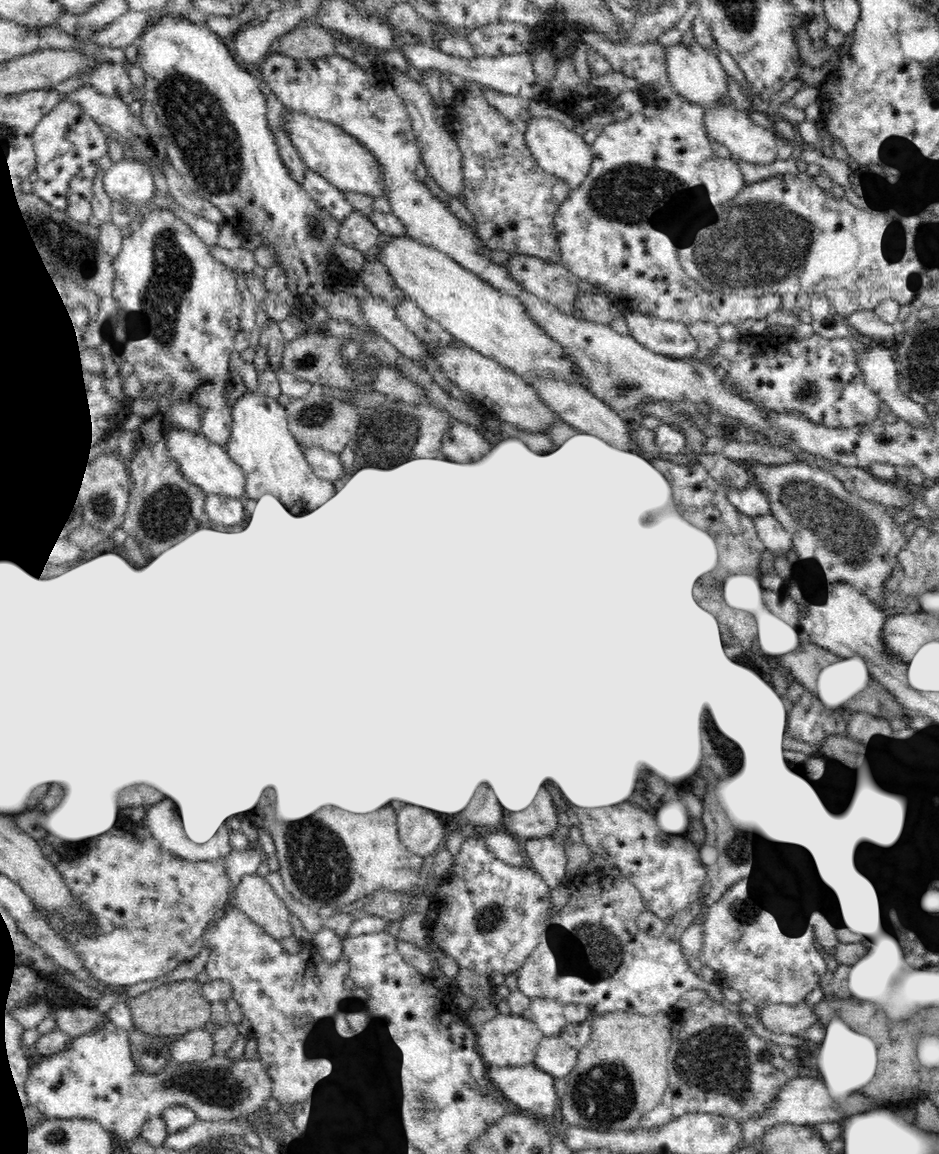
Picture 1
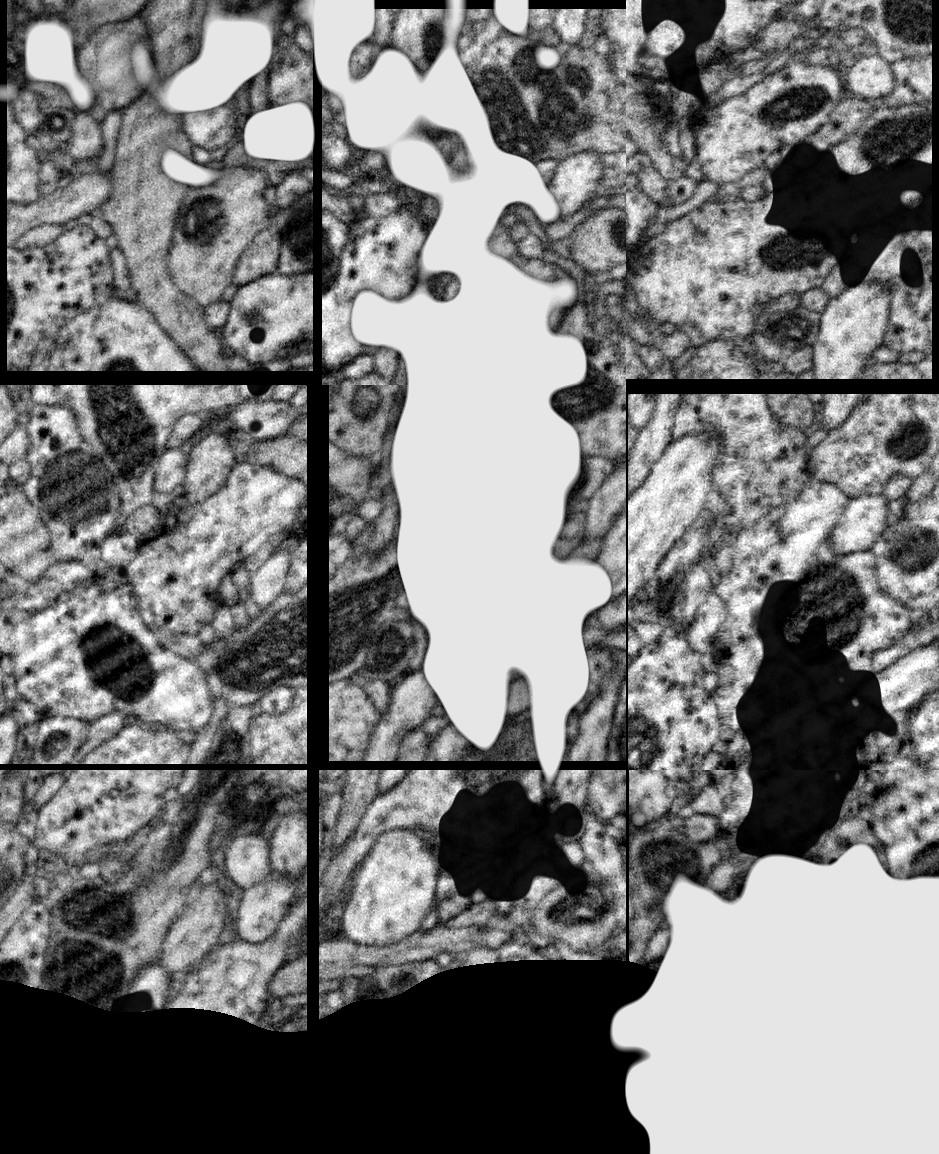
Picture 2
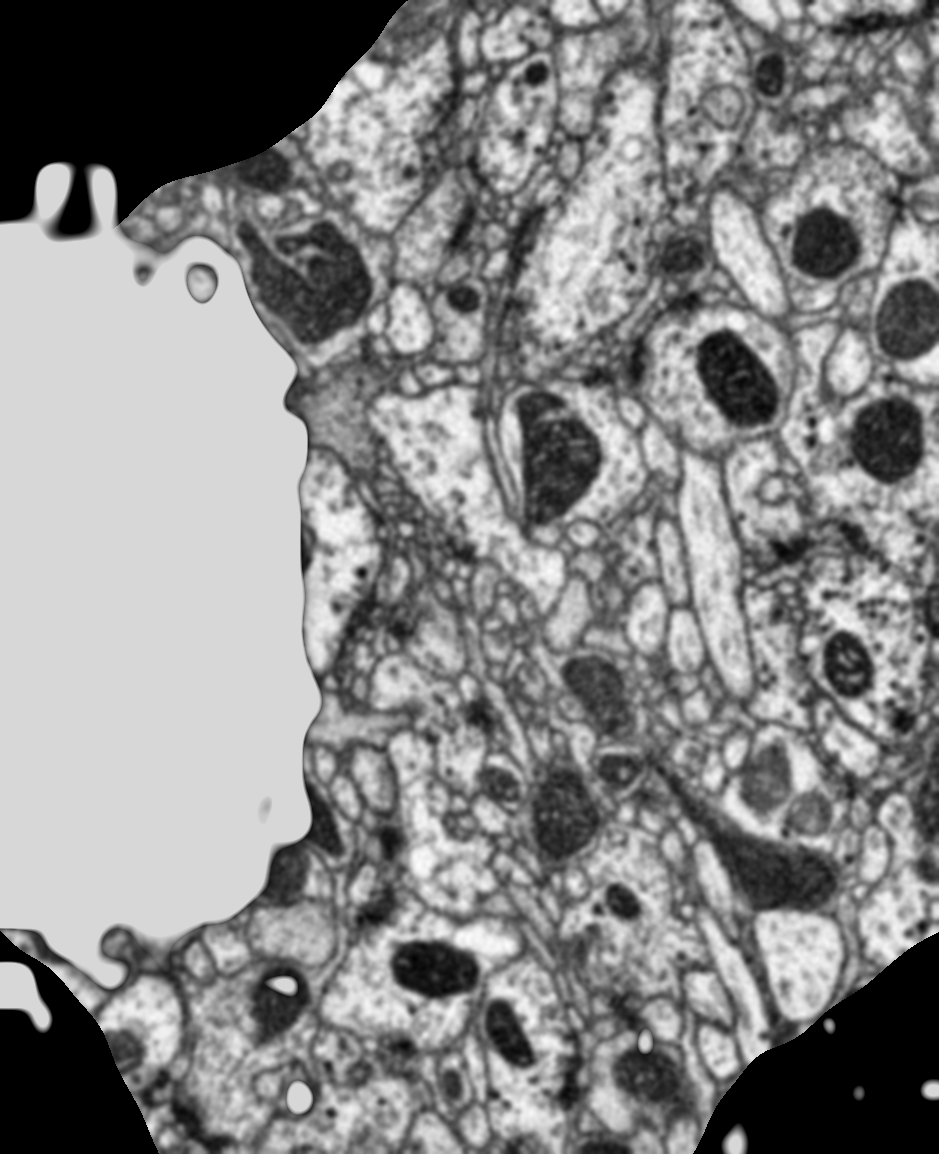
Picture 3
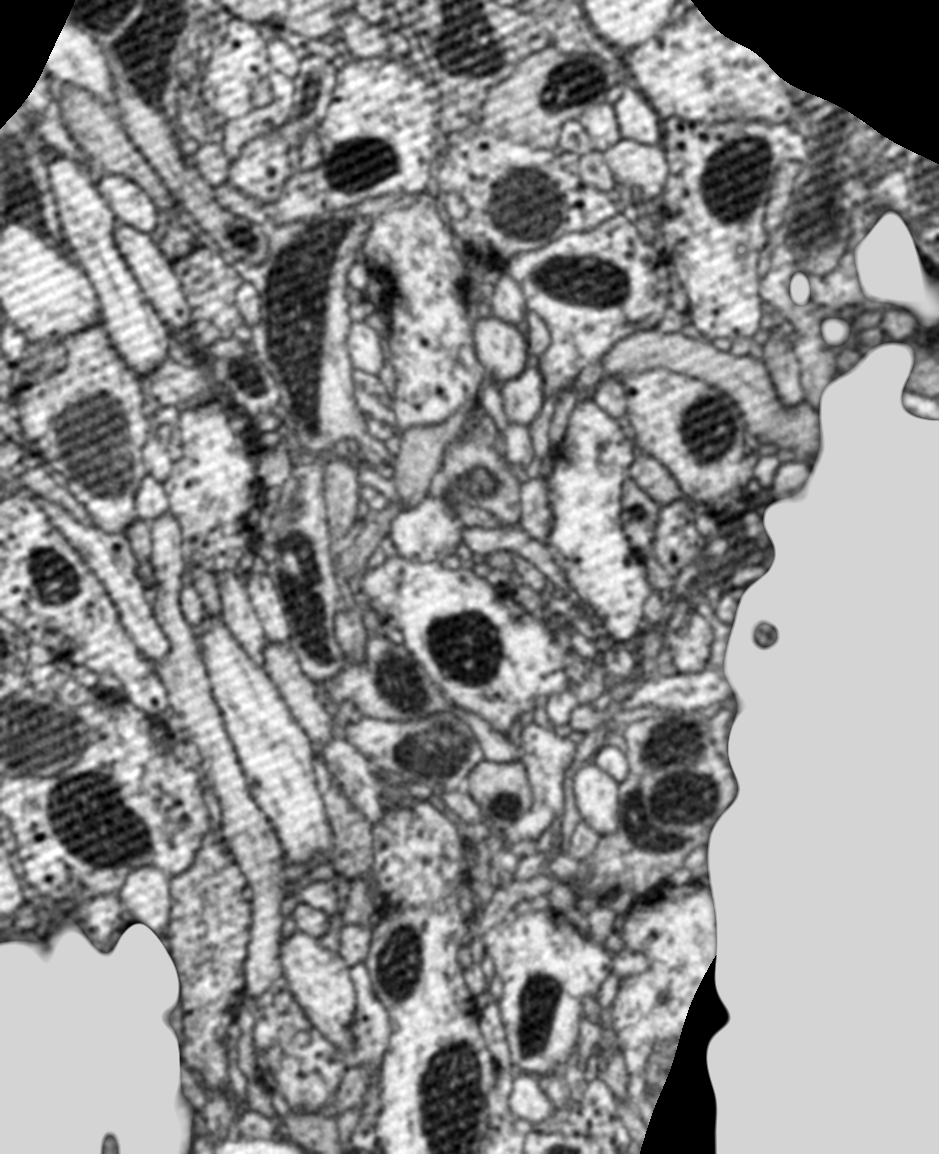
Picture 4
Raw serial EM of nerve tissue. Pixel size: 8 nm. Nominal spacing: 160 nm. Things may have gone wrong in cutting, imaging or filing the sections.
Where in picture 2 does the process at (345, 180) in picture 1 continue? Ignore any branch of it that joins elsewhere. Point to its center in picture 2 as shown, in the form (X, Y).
(852, 328)

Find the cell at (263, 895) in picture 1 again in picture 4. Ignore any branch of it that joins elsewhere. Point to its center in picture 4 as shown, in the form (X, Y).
(783, 365)

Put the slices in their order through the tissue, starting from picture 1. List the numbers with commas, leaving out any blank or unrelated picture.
1, 4, 2, 3

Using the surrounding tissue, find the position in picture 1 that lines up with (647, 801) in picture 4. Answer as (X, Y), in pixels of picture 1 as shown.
(188, 496)

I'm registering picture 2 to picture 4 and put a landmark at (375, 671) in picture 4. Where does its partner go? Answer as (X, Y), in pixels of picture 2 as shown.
(578, 399)

